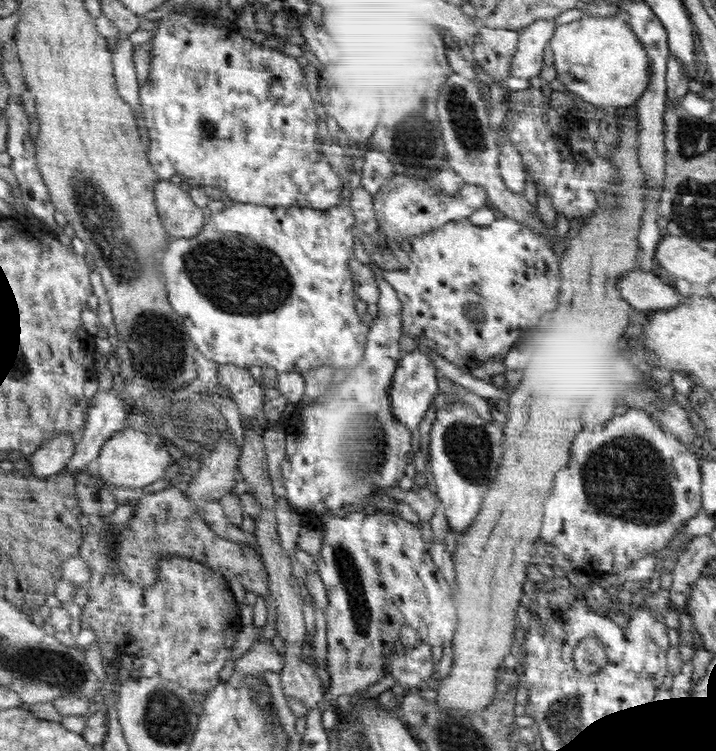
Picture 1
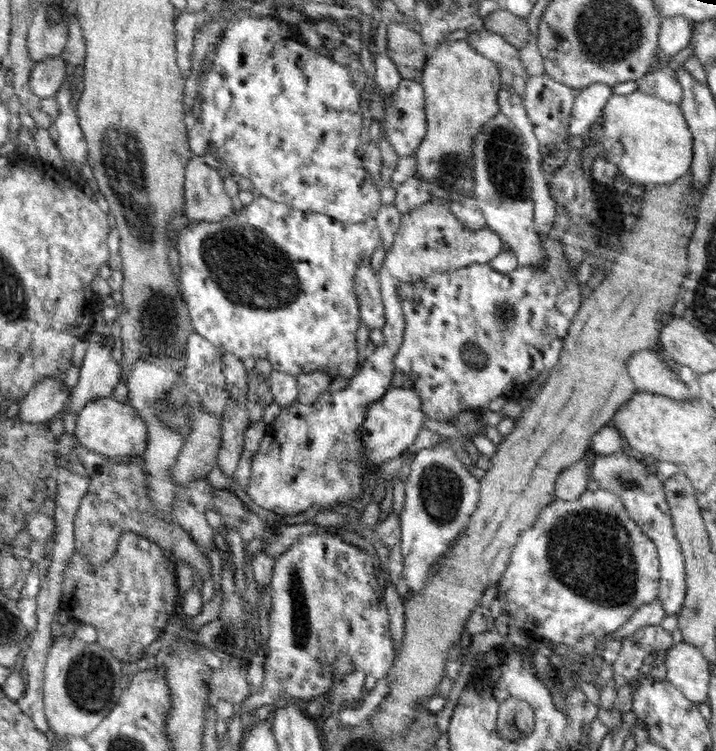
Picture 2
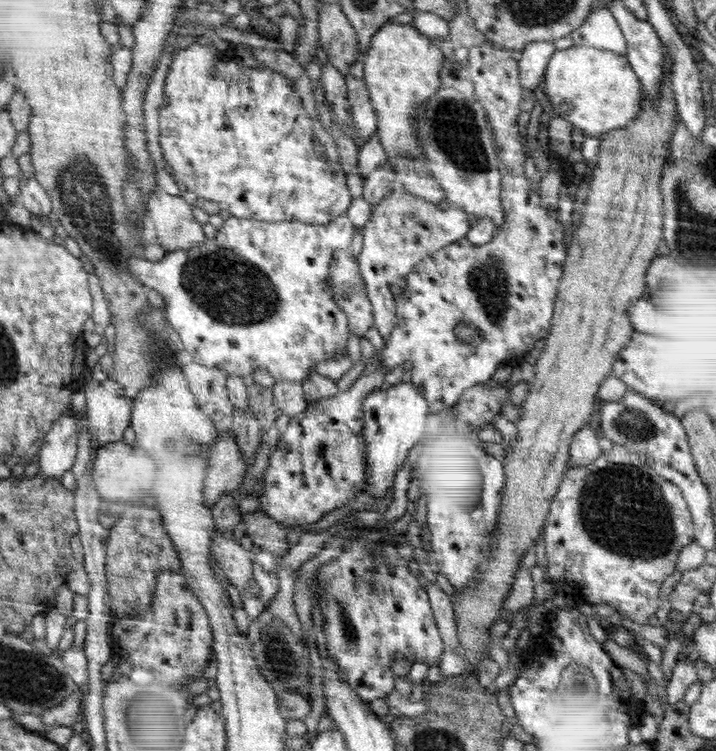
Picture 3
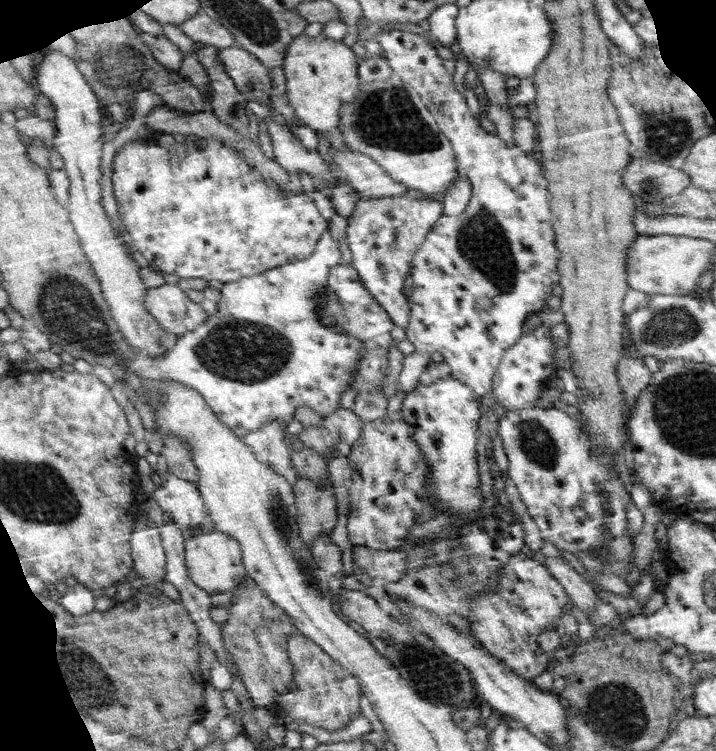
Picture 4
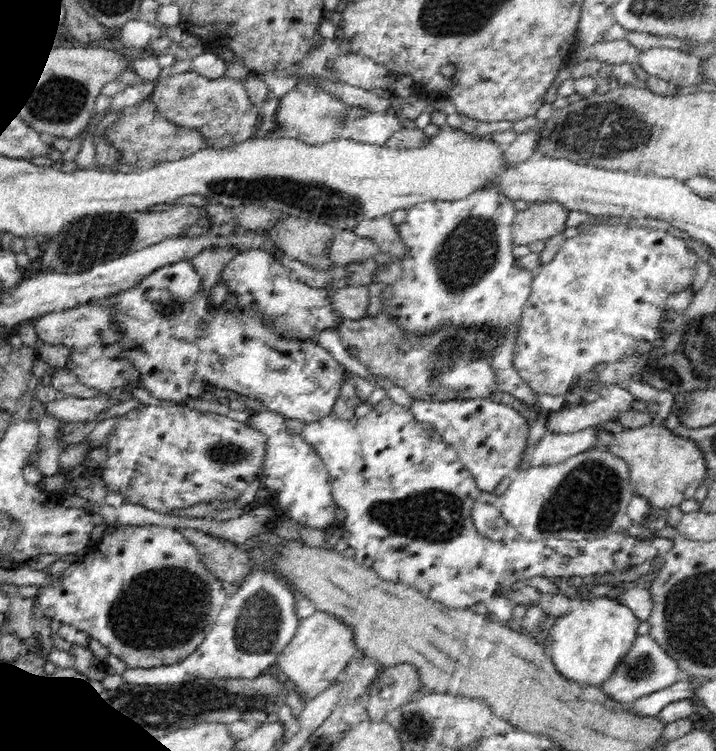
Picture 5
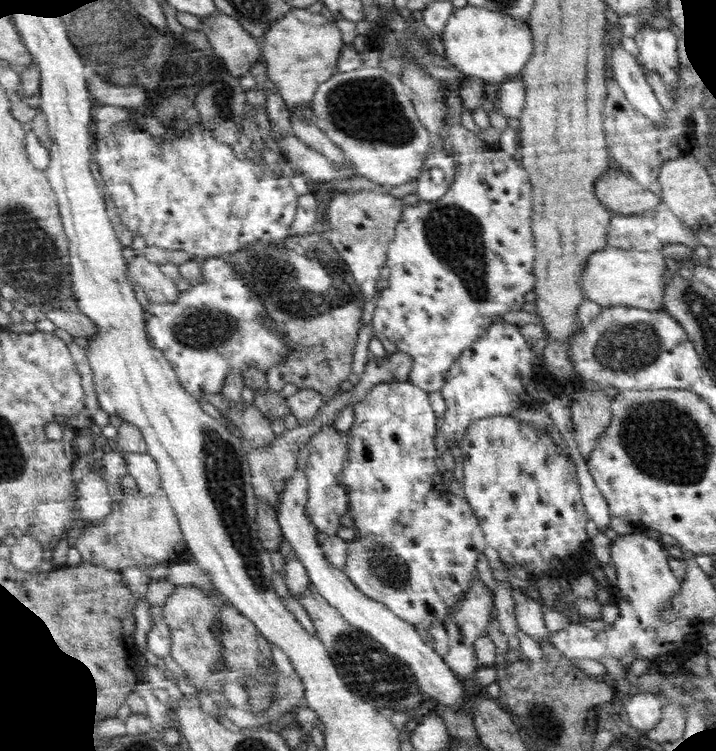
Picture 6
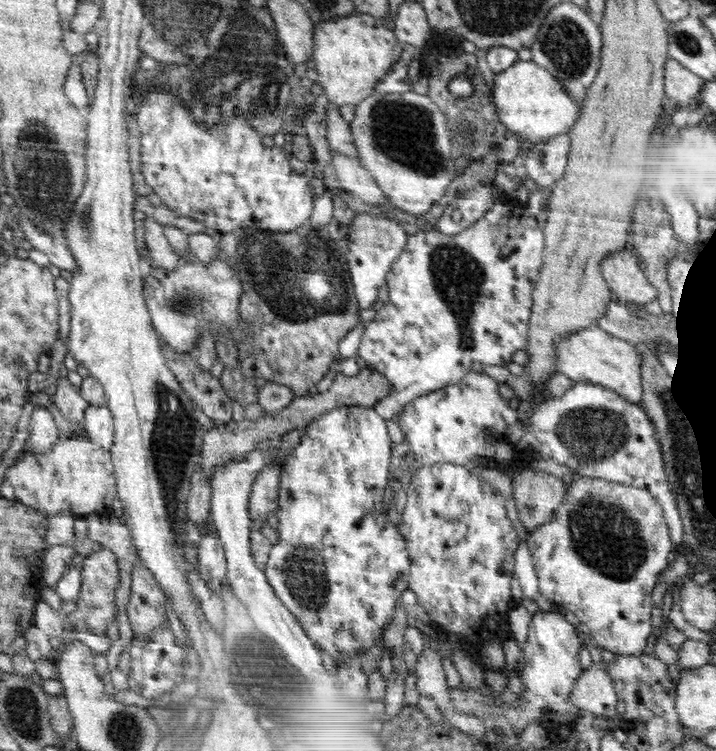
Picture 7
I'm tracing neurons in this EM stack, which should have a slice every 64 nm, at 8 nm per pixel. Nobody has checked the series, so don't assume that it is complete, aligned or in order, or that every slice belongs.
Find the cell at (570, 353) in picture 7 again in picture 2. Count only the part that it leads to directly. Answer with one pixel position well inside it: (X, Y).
(691, 435)

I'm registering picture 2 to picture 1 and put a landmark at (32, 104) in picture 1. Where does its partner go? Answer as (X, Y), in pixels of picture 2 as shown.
(86, 59)

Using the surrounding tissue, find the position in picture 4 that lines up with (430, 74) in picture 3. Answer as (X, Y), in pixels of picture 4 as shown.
(352, 78)

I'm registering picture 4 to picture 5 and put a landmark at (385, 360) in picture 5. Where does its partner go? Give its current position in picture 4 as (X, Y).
(376, 363)

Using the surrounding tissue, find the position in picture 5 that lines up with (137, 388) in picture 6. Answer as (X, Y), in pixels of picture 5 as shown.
(447, 165)

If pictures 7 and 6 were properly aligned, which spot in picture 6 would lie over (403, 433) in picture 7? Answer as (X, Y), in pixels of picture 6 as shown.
(443, 399)

